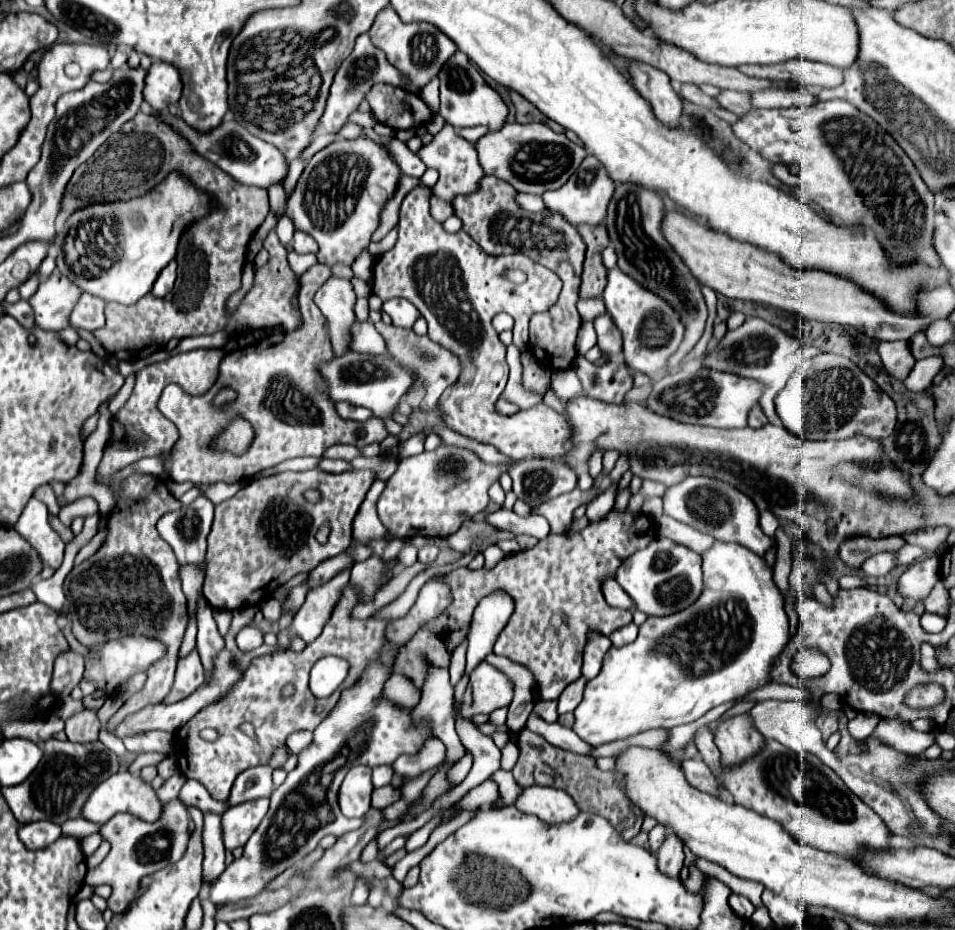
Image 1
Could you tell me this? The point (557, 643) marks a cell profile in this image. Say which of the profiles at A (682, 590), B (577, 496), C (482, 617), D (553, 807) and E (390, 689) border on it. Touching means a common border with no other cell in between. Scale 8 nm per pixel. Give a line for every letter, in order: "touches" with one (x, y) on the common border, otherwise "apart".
A: touches (632, 554)
B: touches (558, 534)
C: touches (506, 621)
D: apart
E: touches (409, 679)

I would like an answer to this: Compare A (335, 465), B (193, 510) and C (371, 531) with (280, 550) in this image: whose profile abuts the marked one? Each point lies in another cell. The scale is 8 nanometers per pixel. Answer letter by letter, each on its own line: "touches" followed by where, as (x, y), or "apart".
A: touches (332, 471)
B: touches (208, 534)
C: touches (359, 506)

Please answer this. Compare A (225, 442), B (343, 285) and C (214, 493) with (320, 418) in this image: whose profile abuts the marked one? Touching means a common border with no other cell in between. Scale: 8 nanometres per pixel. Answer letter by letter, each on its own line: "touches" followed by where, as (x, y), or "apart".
A: touches (223, 427)
B: touches (325, 327)
C: touches (217, 482)

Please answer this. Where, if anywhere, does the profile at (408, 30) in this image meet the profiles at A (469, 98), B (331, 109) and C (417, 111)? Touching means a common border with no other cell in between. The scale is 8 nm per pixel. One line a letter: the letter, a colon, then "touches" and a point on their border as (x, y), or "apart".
A: touches (446, 61)
B: touches (389, 61)
C: touches (410, 91)

